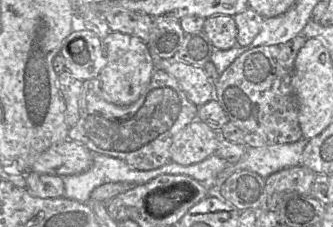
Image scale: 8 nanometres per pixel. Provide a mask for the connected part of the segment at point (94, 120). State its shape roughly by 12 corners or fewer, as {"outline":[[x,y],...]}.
{"outline":[[156,68],[116,105],[82,82],[67,138],[147,171],[198,108]]}

